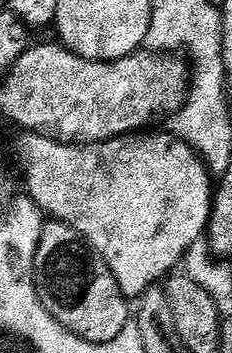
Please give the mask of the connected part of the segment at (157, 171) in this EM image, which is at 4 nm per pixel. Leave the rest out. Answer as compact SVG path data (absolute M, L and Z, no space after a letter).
M21 133L17 139L17 159L21 162L21 167L25 170L25 183L29 186L27 191L28 198L32 199L42 212L50 220L66 223L71 229L75 229L77 234L101 256L101 259L111 269L115 281L118 282L119 289L129 301L140 300L141 295L146 288L164 280L166 276L174 270L173 267L184 260L186 253L189 252L189 246L198 242L206 234L209 226L209 213L213 210L213 193L215 183L211 178L211 172L205 165L204 159L180 137L172 139L169 135L145 135L149 133L134 133L123 135L120 139L105 139L101 143L71 143L52 138L40 133Z

